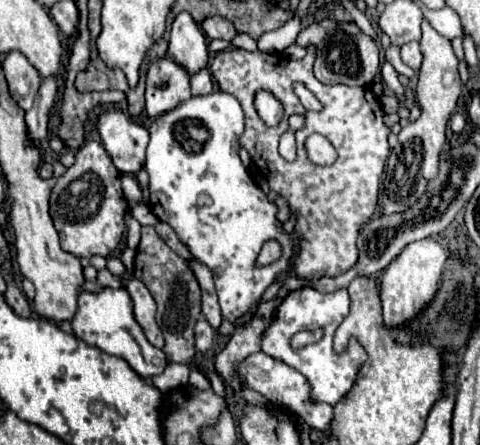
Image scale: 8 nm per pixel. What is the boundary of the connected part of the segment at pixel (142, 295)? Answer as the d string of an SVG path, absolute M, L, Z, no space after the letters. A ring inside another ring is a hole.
M135 278L129 280L129 284L125 286L125 290L129 292L129 296L131 296L131 300L133 300L133 316L135 316L135 320L139 322L139 326L143 328L147 340L149 340L155 348L163 348L165 340L163 340L161 330L159 330L159 326L157 326L157 322L155 322L155 310L157 310L157 306L155 306L153 296L151 296L149 290L147 290L139 280L135 280Z

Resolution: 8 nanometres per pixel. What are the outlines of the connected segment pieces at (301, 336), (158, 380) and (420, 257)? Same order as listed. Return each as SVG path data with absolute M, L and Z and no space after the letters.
M299 332L297 336L293 336L293 346L295 348L303 348L305 344L313 344L313 340L319 340L321 332Z
M167 364L167 368L163 370L163 374L153 376L149 380L149 384L153 384L159 392L169 392L169 390L179 388L181 384L185 386L187 380L189 380L189 372L191 370L185 364Z
M425 238L419 242L409 244L383 272L381 278L381 302L383 302L383 318L387 326L403 324L405 320L411 320L429 300L433 300L433 292L437 292L437 284L441 280L441 272L445 268L447 252L443 246L433 240Z

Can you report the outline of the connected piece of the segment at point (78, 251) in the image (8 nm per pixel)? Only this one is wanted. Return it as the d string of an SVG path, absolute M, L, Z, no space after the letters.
M85 140L81 148L77 150L77 160L63 176L57 178L53 190L51 190L51 200L49 200L49 212L51 220L59 232L61 238L61 248L77 258L91 258L95 254L99 256L109 256L121 242L125 228L125 214L127 214L127 200L121 192L121 174L109 160L105 148L101 148L99 142L95 140Z

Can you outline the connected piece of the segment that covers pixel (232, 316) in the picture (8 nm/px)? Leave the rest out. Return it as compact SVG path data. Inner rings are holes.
M215 90L205 96L191 96L189 100L183 100L177 108L157 116L147 130L151 136L145 158L151 190L149 208L161 222L169 222L175 228L181 242L187 244L189 252L199 262L211 268L223 318L235 322L259 300L265 288L273 284L277 274L287 272L289 260L293 256L293 242L291 236L281 230L281 222L277 220L277 206L269 202L267 194L263 194L259 186L255 186L239 160L239 138L245 130L243 108L233 94ZM271 238L281 244L283 254L273 264L257 266L257 254L261 252L261 246Z

